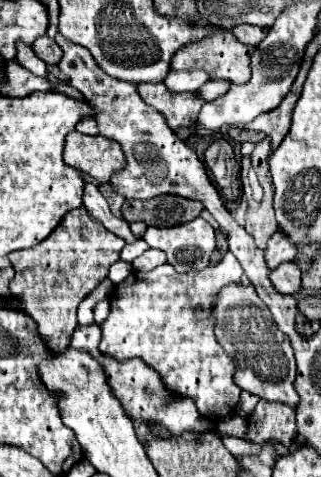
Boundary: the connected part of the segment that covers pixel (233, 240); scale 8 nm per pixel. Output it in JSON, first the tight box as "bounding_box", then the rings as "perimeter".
{"bounding_box":[55,33,283,327],"perimeter":[[[61,33],[55,35],[55,41],[63,51],[63,57],[57,65],[59,71],[63,75],[67,75],[69,83],[79,93],[83,93],[87,103],[91,103],[97,109],[95,119],[99,123],[101,135],[115,139],[125,151],[127,167],[123,171],[117,171],[111,177],[113,191],[123,195],[125,199],[141,199],[141,201],[163,195],[163,193],[173,193],[173,195],[185,197],[185,199],[199,201],[213,215],[213,219],[221,225],[221,229],[227,233],[229,251],[237,257],[237,261],[245,269],[247,279],[251,281],[251,285],[255,287],[255,291],[263,299],[263,303],[269,307],[269,311],[271,311],[271,315],[279,327],[279,323],[281,323],[279,321],[279,309],[283,303],[283,295],[279,295],[269,281],[269,269],[265,265],[263,251],[259,247],[255,247],[255,241],[251,239],[251,235],[229,215],[219,191],[209,181],[205,165],[199,161],[195,151],[189,149],[185,145],[185,141],[181,141],[169,129],[165,117],[159,111],[155,111],[151,105],[147,105],[141,99],[135,85],[119,81],[115,77],[109,77],[103,69],[99,69],[93,55],[89,53],[89,49],[67,41]]]}

